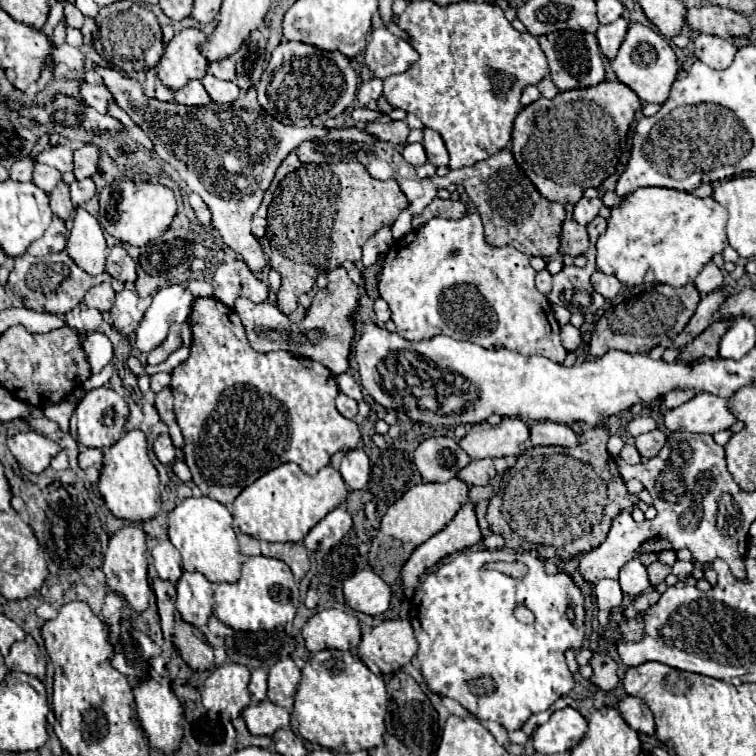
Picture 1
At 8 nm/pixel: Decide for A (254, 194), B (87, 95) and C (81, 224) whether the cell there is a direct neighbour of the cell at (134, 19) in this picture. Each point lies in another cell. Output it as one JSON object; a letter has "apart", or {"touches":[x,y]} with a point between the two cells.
{"A":{"touches":[119,70]},"B":"apart","C":"apart"}

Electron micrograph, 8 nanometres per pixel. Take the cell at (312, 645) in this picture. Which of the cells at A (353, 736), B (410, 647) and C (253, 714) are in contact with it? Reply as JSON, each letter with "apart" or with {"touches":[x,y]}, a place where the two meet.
{"A":{"touches":[335,649]},"B":{"touches":[359,642]},"C":"apart"}

